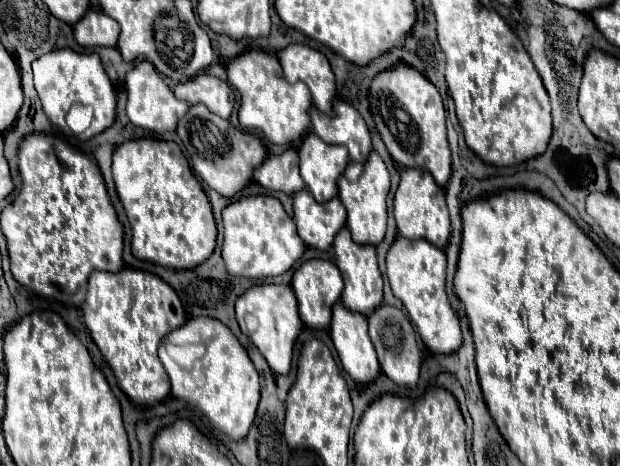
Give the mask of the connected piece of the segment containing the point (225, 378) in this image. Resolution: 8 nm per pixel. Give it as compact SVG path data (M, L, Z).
M193 317L161 341L159 359L177 399L197 407L215 429L233 441L247 437L259 403L259 373L227 325L213 317Z

